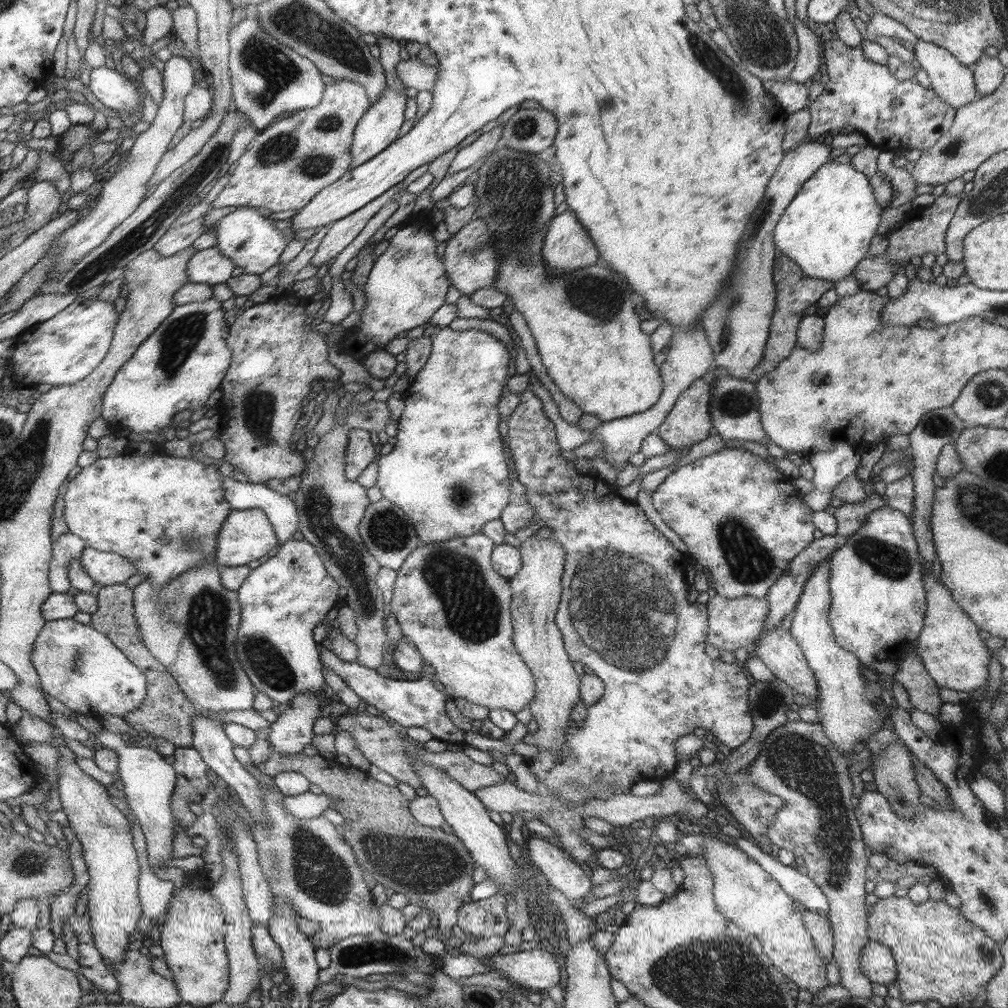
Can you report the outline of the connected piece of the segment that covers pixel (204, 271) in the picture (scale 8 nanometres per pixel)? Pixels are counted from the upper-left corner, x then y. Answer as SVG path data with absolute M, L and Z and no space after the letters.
M216 247L196 250L188 264L189 282L211 287L222 284L232 277L236 267L233 259L226 258Z

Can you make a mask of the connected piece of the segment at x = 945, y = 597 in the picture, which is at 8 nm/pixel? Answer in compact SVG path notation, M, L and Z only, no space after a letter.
M921 559L921 564L929 605L925 629L921 631L921 637L916 641L917 654L921 657L922 664L940 688L971 692L986 686L990 652L978 634L976 623L968 618L950 591L941 582L936 581L932 571L926 571L924 559Z

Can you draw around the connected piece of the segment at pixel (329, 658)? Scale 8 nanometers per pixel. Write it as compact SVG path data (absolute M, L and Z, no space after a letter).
M324 647L321 652L321 662L338 674L340 678L343 678L348 688L360 696L360 700L375 706L379 715L387 718L400 730L404 731L410 726L418 726L430 733L434 739L456 744L465 742L465 731L456 727L446 713L448 696L437 683L426 679L426 677L416 680L386 678L386 676L380 676L375 669L360 666L356 661L344 662L332 650Z

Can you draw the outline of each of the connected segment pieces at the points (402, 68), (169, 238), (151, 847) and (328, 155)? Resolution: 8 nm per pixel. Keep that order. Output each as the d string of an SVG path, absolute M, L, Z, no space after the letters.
M414 57L409 60L401 60L398 63L396 76L404 84L404 88L411 87L420 92L428 91L432 93L436 81L438 81L436 67L425 65Z
M206 214L190 223L180 225L180 227L168 229L152 249L157 250L158 254L168 258L191 246L194 240L202 236L202 234L214 234L215 224L206 227L203 223L205 216Z
M103 729L99 733L94 734L94 738L97 738L104 749L113 750L120 755L120 779L125 785L126 800L131 812L135 815L137 822L141 826L142 832L146 839L146 852L147 859L149 860L149 866L163 867L164 863L170 863L172 858L172 849L175 832L175 818L171 809L171 796L173 795L176 786L176 772L172 767L171 759L168 759L160 755L155 751L153 747L140 747L131 738L124 734L116 734L110 730Z
M336 80L326 86L321 102L313 109L301 110L298 113L285 115L269 128L260 130L254 140L246 147L244 155L236 162L229 183L210 204L211 208L224 206L245 206L268 208L272 213L285 210L302 210L325 186L332 185L348 173L350 162L353 162L350 149L353 146L357 125L368 112L372 104L364 86L352 80Z

